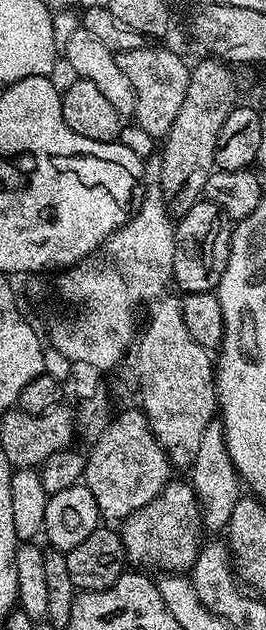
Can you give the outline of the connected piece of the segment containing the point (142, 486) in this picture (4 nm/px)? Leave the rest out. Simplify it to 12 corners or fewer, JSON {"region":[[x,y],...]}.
{"region":[[145,412],[113,417],[85,453],[99,517],[148,506],[172,465]]}

